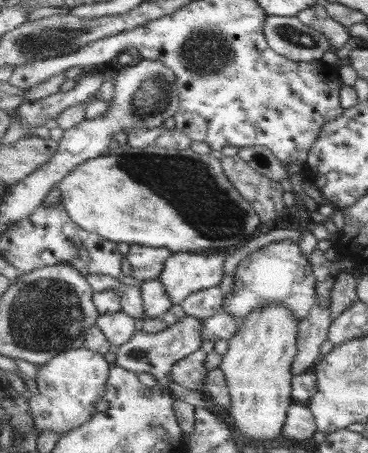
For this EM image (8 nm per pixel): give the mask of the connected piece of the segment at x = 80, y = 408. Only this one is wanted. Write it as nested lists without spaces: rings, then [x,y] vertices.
[[[85,347],[71,349],[40,365],[35,382],[38,394],[30,397],[28,403],[38,435],[44,431],[54,431],[63,437],[91,422],[98,413],[97,403],[104,400],[108,389],[108,361],[102,353]]]

